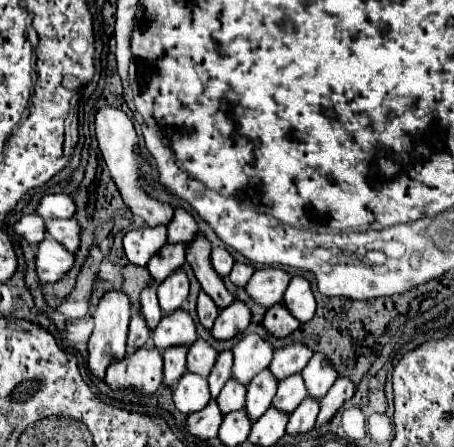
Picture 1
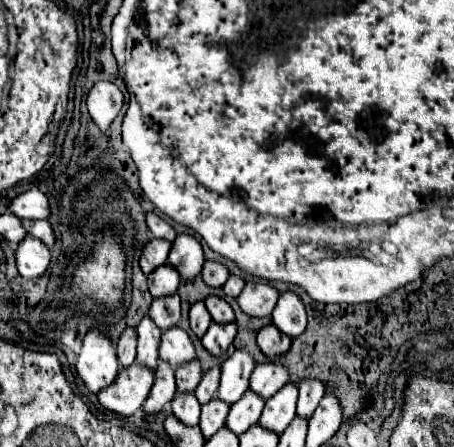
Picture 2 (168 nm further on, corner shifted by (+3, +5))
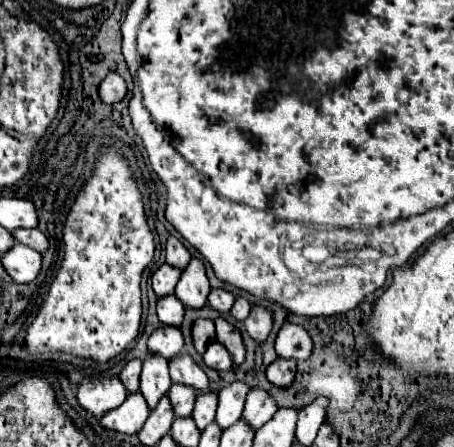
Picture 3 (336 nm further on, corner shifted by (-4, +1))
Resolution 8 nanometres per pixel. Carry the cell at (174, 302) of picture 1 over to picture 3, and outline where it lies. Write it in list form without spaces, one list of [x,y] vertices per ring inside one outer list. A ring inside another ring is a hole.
[[[160,326],[148,340],[148,352],[166,358],[168,362],[178,358],[184,346],[184,338],[180,330],[172,330],[172,326]]]

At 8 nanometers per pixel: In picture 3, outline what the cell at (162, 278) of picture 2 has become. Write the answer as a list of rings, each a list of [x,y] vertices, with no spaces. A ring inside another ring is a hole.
[[[176,296],[158,300],[158,320],[162,326],[180,328],[182,318],[184,318],[184,306],[180,306],[180,300]]]

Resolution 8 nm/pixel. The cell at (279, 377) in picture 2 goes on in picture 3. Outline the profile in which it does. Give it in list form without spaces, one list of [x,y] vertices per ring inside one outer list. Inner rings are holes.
[[[250,390],[246,396],[242,418],[252,430],[260,430],[276,412],[276,402],[264,390]]]

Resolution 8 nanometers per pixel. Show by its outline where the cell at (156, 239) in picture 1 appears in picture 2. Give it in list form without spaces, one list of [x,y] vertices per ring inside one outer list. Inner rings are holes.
[[[151,238],[151,240],[143,246],[141,256],[139,256],[141,270],[143,270],[145,274],[151,274],[157,266],[161,266],[161,264],[167,260],[169,246],[171,246],[169,240],[163,240],[163,238]]]

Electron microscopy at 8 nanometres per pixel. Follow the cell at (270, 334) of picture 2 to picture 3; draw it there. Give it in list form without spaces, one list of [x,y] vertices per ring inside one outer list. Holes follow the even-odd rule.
[[[278,358],[266,370],[268,382],[278,388],[290,388],[294,382],[294,374],[296,374],[296,362],[286,362],[282,358]]]

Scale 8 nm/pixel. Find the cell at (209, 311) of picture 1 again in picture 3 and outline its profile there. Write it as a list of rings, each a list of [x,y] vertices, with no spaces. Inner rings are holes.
[[[196,320],[192,328],[192,340],[198,354],[204,354],[206,348],[216,340],[216,330],[212,320]]]

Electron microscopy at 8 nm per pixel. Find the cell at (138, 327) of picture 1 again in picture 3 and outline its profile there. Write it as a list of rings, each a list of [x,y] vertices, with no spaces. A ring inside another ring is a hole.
[[[130,360],[130,362],[122,368],[122,372],[120,372],[120,382],[124,384],[124,388],[126,388],[128,394],[134,394],[134,392],[138,390],[140,366],[142,366],[140,360]]]

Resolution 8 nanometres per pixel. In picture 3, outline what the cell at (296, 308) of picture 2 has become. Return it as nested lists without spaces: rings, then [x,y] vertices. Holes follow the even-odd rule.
[[[284,324],[276,338],[276,354],[284,360],[308,360],[312,354],[312,340],[308,338],[308,332],[298,324]]]

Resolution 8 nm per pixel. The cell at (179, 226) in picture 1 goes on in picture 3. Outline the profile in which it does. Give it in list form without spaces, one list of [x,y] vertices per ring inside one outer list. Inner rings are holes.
[[[192,258],[188,270],[182,272],[182,278],[176,286],[176,298],[186,308],[202,308],[210,294],[210,282],[206,278],[204,264],[198,258]]]

